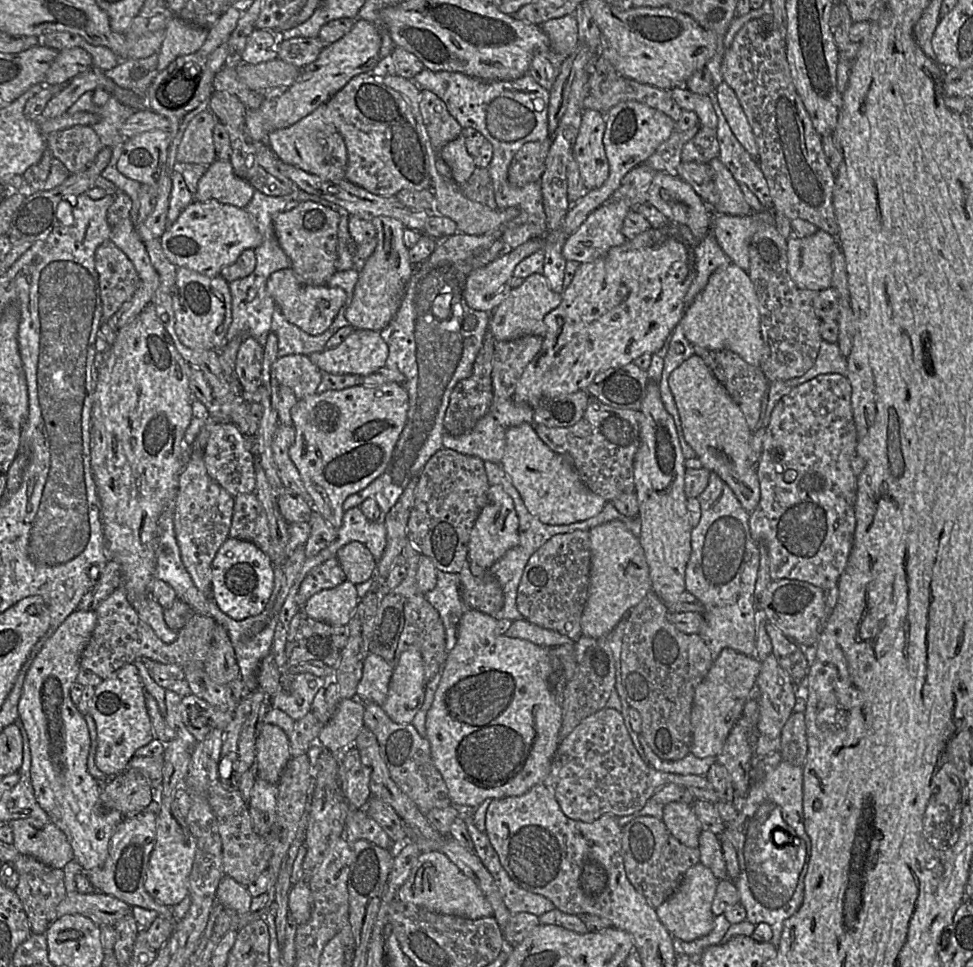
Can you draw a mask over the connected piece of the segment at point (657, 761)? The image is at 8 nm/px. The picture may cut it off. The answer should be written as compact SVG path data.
M639 734L638 741L645 754L646 761L654 769L661 772L679 775L706 776L710 767L718 762L716 757L698 758L691 753L678 761L666 761L653 752L641 734Z

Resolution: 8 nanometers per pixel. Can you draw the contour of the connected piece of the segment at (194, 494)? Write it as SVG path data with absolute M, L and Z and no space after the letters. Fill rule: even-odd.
M208 422L193 444L186 448L186 459L179 475L179 490L174 507L174 529L184 566L197 590L207 599L213 599L211 571L213 560L230 537L235 497L213 480L207 473L203 451L210 433Z

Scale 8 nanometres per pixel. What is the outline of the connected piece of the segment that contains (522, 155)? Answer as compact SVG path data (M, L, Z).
M551 137L542 143L528 142L524 144L509 166L509 183L515 187L524 187L529 183L540 181L551 145Z

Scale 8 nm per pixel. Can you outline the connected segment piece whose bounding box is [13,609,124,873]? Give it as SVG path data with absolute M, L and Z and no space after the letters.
M77 609L46 641L27 672L18 703L19 718L16 723L13 723L23 729L28 738L31 754L30 775L34 796L41 808L47 813L50 822L65 833L73 849L73 860L81 865L85 873L102 866L108 854L110 839L124 818L119 811L106 809L102 805L102 786L87 770L90 747L87 724L70 696L71 686L76 682L77 675L81 670L81 654L91 638L96 623L95 612Z

